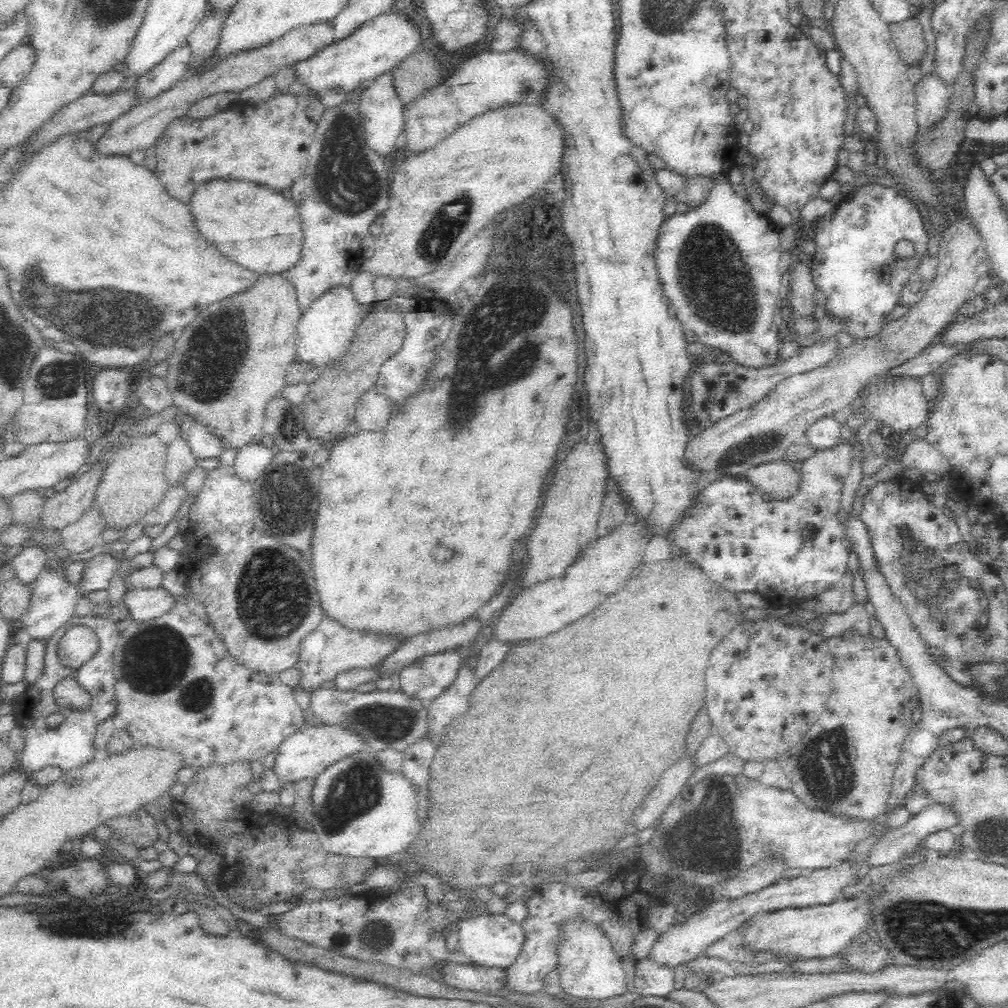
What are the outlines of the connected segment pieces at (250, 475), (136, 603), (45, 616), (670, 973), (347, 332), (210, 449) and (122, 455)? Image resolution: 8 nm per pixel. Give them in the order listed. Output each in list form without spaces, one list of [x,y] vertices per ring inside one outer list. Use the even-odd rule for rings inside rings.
[[[254,441],[238,449],[237,458],[233,464],[235,473],[240,480],[250,481],[260,479],[272,461],[275,448]]]
[[[160,585],[156,588],[131,587],[127,590],[124,601],[132,611],[134,620],[143,621],[170,612],[178,599]]]
[[[55,561],[47,564],[47,568],[38,576],[38,580],[32,584],[32,598],[29,600],[29,608],[18,620],[19,626],[30,636],[31,640],[47,641],[62,625],[66,624],[75,614],[75,608],[80,596],[75,585],[68,583],[62,576],[61,570],[52,572],[49,568],[55,565]]]
[[[637,961],[635,972],[635,992],[638,995],[668,997],[674,990],[674,969],[656,966],[653,962]]]
[[[340,283],[321,292],[304,308],[297,326],[295,352],[298,360],[307,365],[322,365],[337,359],[345,351],[356,327],[364,319],[366,306],[356,299],[350,285]]]
[[[194,415],[181,416],[179,425],[181,434],[190,443],[197,460],[221,457],[222,452],[229,447],[228,439],[224,435],[220,435]]]
[[[158,433],[133,435],[125,441],[95,494],[95,506],[100,508],[110,528],[124,531],[162,502],[172,486],[166,475],[167,447]]]

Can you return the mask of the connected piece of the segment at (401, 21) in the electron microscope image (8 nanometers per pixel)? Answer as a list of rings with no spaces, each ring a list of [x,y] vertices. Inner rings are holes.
[[[390,8],[363,22],[348,38],[334,42],[316,56],[295,64],[297,76],[306,81],[308,89],[321,94],[331,89],[346,96],[375,76],[393,71],[408,55],[421,48],[424,28],[408,12]]]

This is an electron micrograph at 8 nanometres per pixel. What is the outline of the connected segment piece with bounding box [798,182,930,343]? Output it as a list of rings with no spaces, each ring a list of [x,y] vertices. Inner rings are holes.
[[[868,182],[849,194],[831,218],[825,215],[799,223],[798,230],[816,245],[811,271],[815,286],[826,296],[828,316],[840,320],[839,329],[853,342],[876,339],[893,322],[892,312],[901,305],[900,296],[917,258],[927,251],[930,236],[920,210],[896,189]],[[902,240],[914,243],[914,257],[896,255],[896,245]]]

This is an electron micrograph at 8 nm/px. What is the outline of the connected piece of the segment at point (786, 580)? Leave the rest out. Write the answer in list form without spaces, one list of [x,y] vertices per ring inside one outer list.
[[[847,443],[838,446],[838,448],[830,448],[830,450],[820,450],[814,453],[812,458],[809,458],[803,462],[803,466],[799,474],[799,483],[792,496],[784,497],[780,500],[766,500],[757,491],[753,484],[750,484],[747,480],[735,476],[723,476],[718,480],[711,482],[696,492],[695,496],[687,504],[687,507],[683,510],[683,513],[676,520],[672,526],[674,532],[673,540],[678,546],[686,548],[690,558],[694,558],[696,562],[711,576],[712,580],[718,583],[722,583],[729,591],[750,591],[759,592],[762,596],[769,598],[780,598],[780,602],[784,604],[786,600],[784,598],[790,598],[788,602],[790,604],[796,604],[800,606],[802,602],[806,600],[814,600],[820,596],[820,594],[826,594],[828,590],[834,588],[844,576],[848,573],[848,558],[850,558],[851,546],[847,536],[845,536],[845,530],[835,518],[835,510],[840,507],[840,494],[844,485],[844,479],[847,477],[847,472],[850,468],[850,463],[853,458],[852,447]]]

